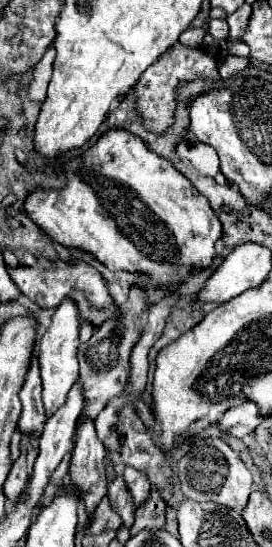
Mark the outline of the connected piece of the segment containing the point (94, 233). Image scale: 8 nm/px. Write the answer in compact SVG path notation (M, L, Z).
M121 129L107 131L99 143L67 163L67 187L63 191L37 191L29 195L25 209L53 241L93 255L111 271L143 273L151 277L159 289L183 283L191 269L209 267L217 255L215 243L223 235L221 221L193 183L167 159L149 151L139 137Z

